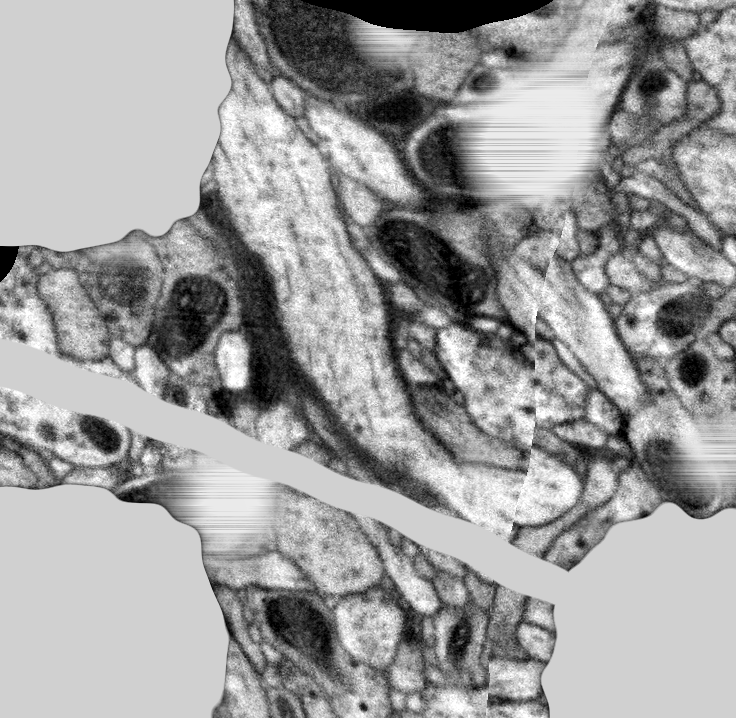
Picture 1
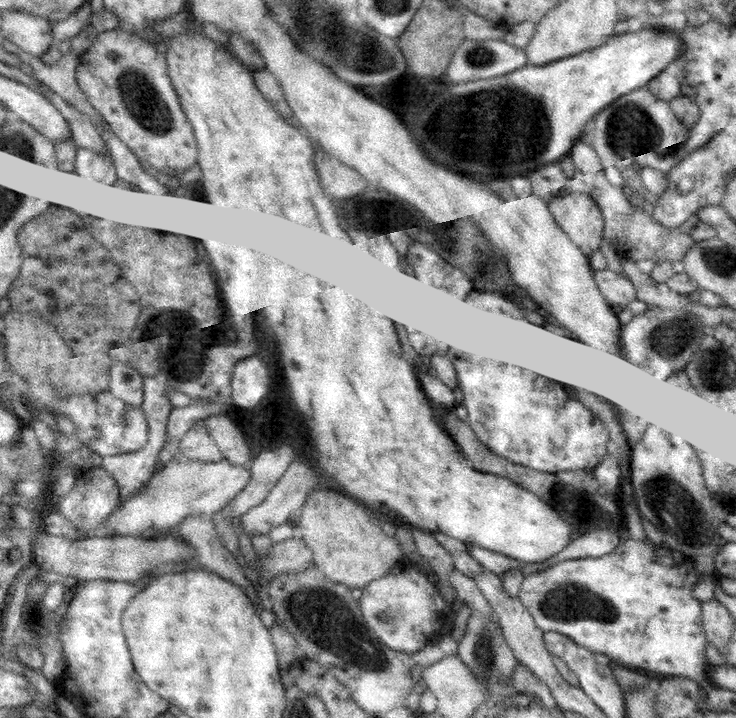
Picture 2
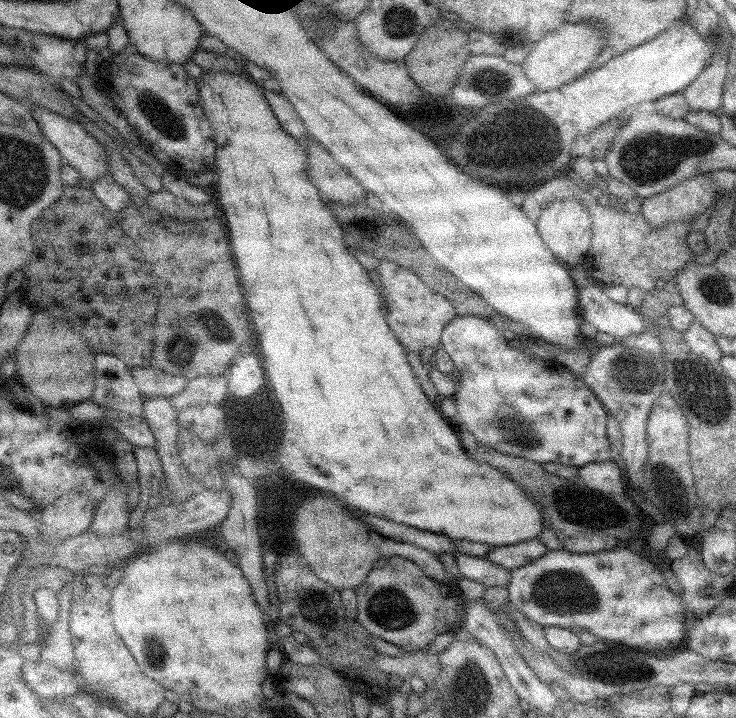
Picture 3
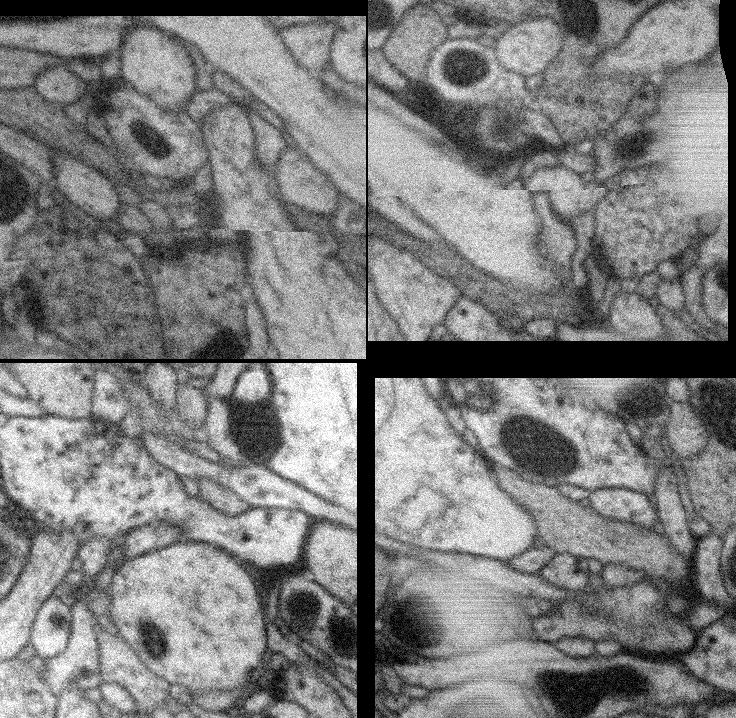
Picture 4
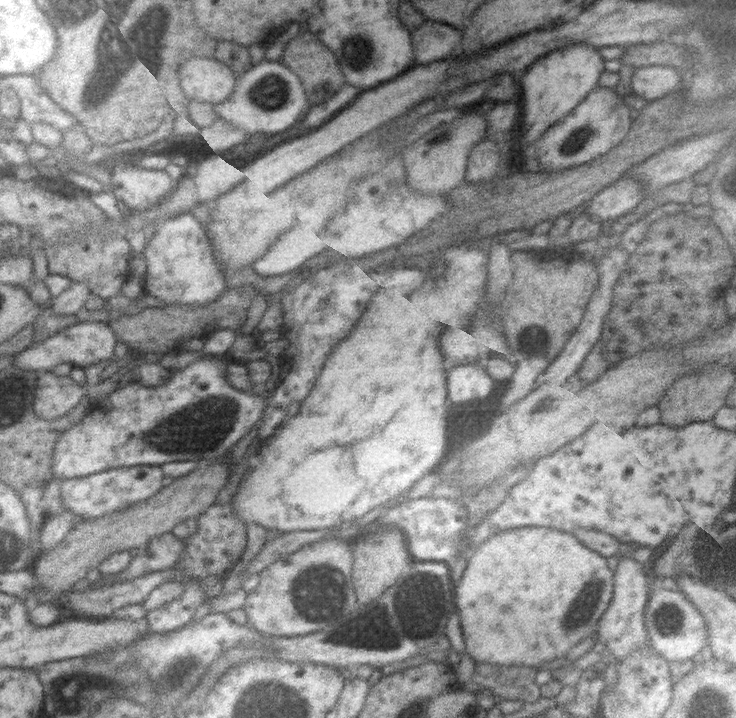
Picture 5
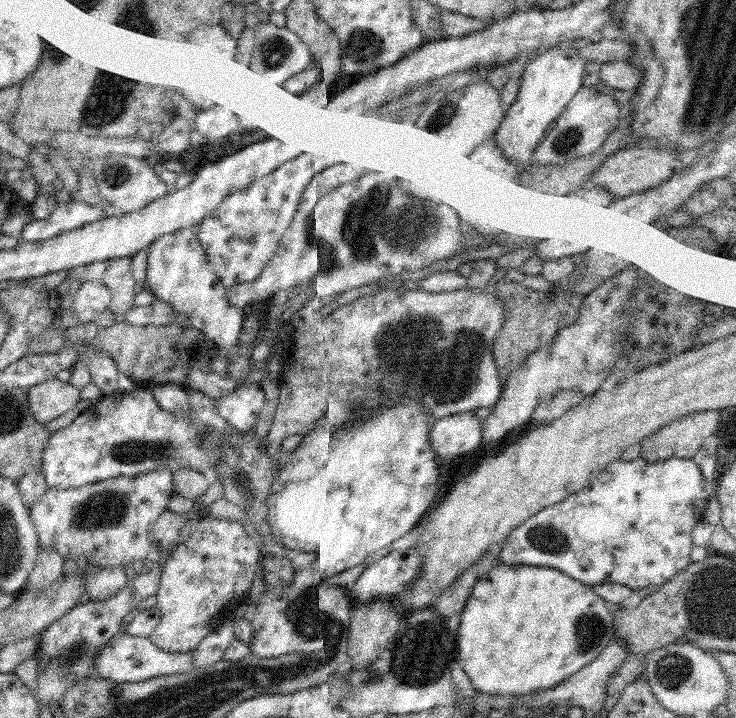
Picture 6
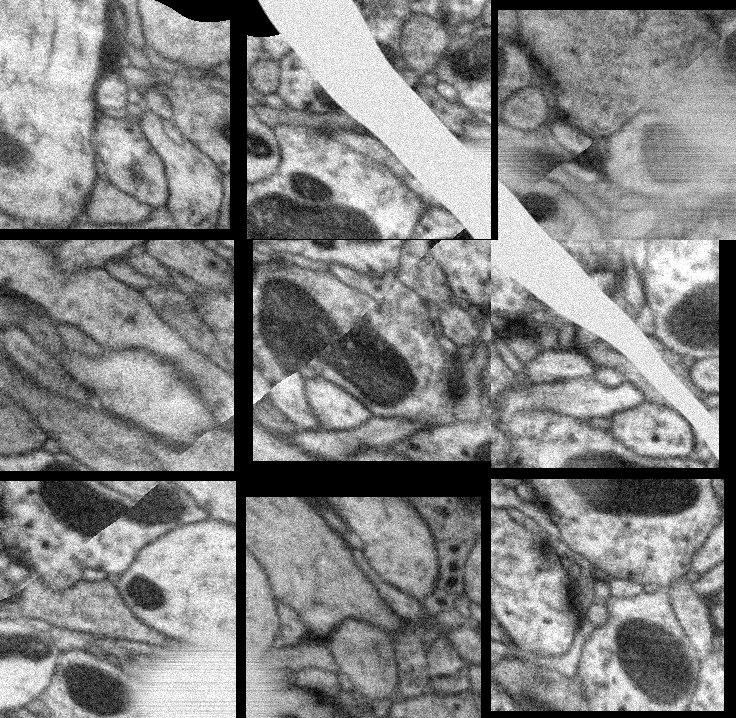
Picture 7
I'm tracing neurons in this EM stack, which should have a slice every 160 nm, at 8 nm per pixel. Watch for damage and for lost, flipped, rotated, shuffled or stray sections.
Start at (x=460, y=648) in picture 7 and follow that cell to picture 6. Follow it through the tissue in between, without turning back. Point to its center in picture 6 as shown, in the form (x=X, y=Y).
(x=126, y=658)

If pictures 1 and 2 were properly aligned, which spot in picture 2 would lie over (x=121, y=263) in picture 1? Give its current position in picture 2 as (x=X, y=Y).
(x=95, y=292)

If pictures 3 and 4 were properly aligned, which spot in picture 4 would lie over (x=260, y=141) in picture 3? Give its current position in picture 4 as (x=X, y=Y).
(x=245, y=158)

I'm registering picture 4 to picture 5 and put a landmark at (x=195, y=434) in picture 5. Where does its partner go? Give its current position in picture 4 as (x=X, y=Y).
(x=549, y=460)

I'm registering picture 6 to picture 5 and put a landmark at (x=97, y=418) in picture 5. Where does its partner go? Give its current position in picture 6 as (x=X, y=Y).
(x=102, y=426)

